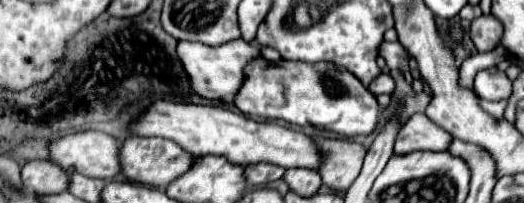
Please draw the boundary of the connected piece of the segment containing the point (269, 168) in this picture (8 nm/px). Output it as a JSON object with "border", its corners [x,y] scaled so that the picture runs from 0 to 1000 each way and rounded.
{"border":[[[504,798],[469,818],[466,837],[469,837],[469,877],[473,877],[473,906],[477,916],[500,916],[500,906],[527,897],[542,857],[542,828],[523,818],[523,808],[504,808]]]}

